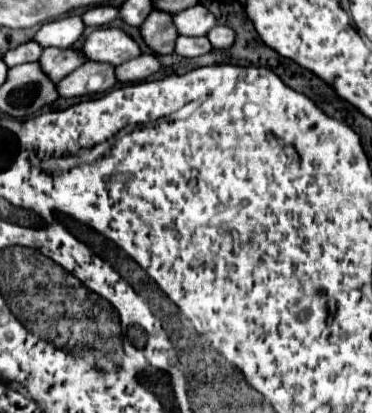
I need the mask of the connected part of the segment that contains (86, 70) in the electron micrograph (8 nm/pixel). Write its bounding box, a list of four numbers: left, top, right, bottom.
[57,62,117,98]

